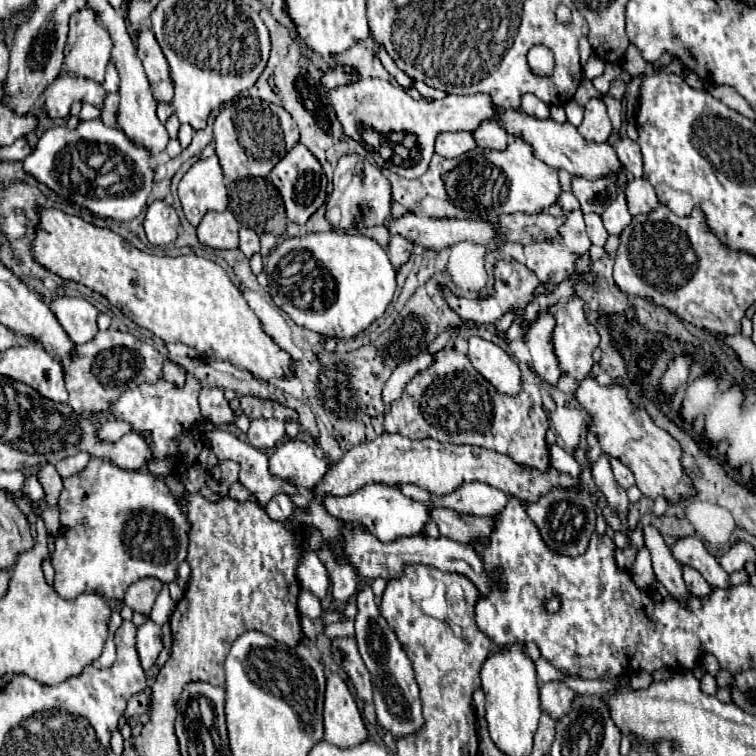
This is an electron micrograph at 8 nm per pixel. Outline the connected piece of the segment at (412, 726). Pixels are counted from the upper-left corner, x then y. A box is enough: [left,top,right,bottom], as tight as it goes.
[355,584,425,740]

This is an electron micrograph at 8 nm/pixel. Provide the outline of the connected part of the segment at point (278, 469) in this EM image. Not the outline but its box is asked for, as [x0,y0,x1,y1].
[269,440,329,490]

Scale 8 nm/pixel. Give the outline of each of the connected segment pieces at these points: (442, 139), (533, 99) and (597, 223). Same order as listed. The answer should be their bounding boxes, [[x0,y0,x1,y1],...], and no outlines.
[[435,132,475,158],[521,94,551,120],[585,214,609,246]]

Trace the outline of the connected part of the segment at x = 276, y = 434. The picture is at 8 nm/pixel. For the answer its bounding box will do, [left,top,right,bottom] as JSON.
[247,420,285,450]

